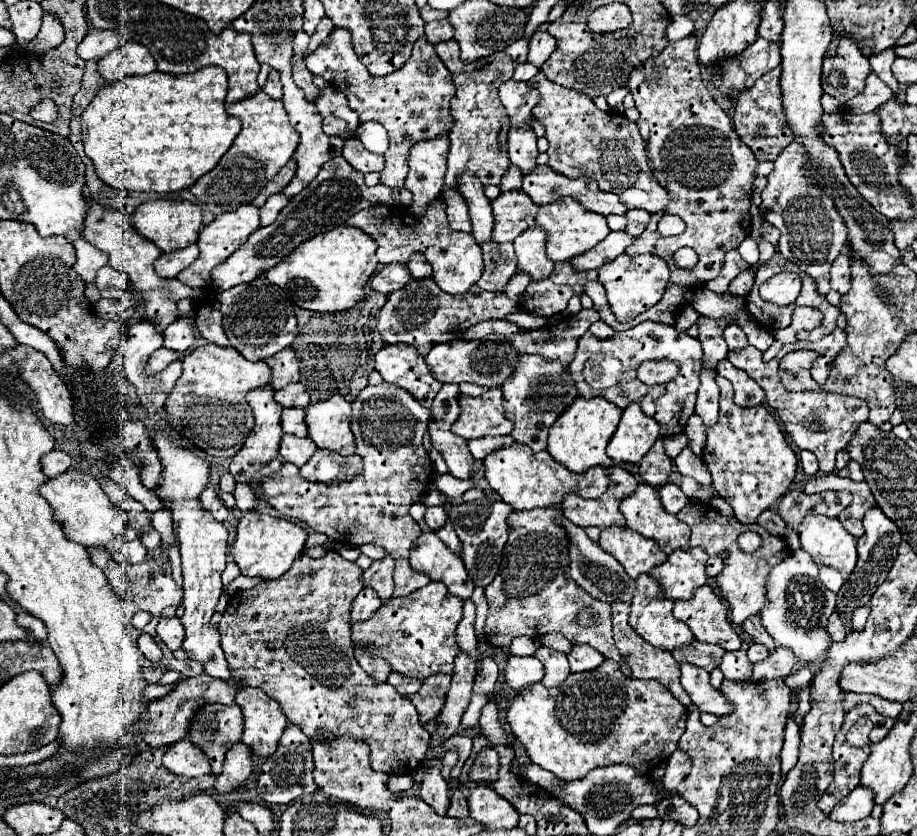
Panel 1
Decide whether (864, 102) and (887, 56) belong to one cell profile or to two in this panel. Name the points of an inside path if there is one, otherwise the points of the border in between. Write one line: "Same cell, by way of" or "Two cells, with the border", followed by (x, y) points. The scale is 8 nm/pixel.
Two cells, with the border (871, 71), (874, 71), (874, 74), (880, 80), (883, 80), (890, 86), (894, 91), (894, 97)

